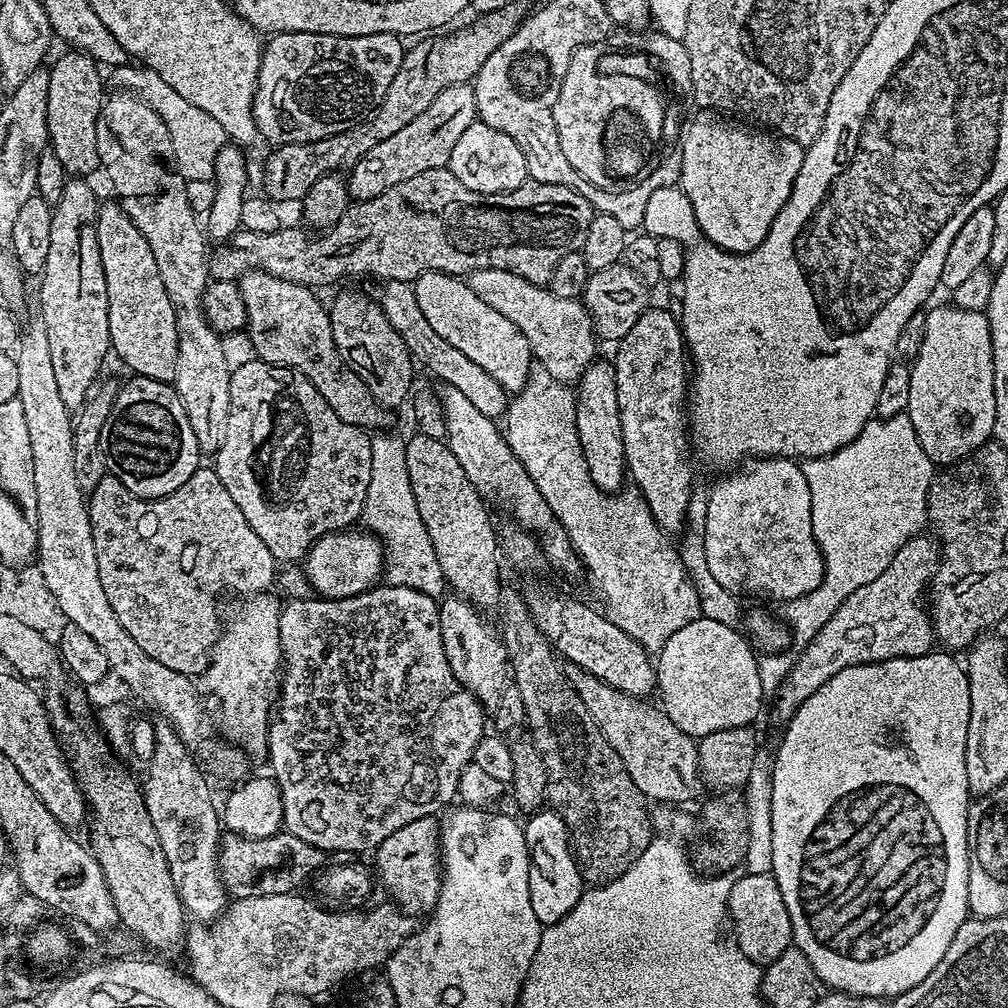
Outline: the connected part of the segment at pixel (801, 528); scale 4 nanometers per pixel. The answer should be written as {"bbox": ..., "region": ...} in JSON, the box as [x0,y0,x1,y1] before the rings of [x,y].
{"bbox":[702,456,824,602],"region":[[[782,456],[749,458],[743,461],[735,470],[721,476],[724,477],[713,486],[712,493],[708,496],[708,505],[704,508],[704,524],[702,523],[706,566],[710,566],[710,574],[714,574],[714,579],[718,581],[718,586],[722,586],[727,592],[731,592],[737,598],[743,597],[742,595],[757,596],[760,600],[781,600],[781,602],[796,600],[799,596],[810,594],[810,590],[817,588],[824,577],[824,555],[820,552],[820,547],[814,536],[810,482],[806,482],[806,474],[803,467],[797,461]]]}

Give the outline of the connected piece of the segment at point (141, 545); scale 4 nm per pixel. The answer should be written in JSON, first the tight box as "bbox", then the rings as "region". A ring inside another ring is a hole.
{"bbox":[87,466,278,678],"region":[[[212,466],[197,468],[196,473],[177,492],[165,496],[162,500],[153,501],[141,500],[139,496],[126,490],[126,486],[122,486],[117,476],[105,474],[98,482],[98,486],[90,490],[87,502],[88,517],[94,534],[94,554],[98,554],[98,576],[102,578],[102,590],[106,590],[106,598],[110,601],[110,607],[114,609],[118,622],[122,622],[126,634],[130,634],[130,638],[134,638],[134,642],[138,642],[138,646],[142,646],[142,650],[150,654],[150,658],[154,658],[154,662],[162,662],[162,666],[170,666],[170,670],[178,670],[178,674],[186,674],[193,678],[203,677],[222,631],[222,616],[220,620],[220,608],[216,605],[216,599],[227,588],[232,592],[241,592],[241,597],[244,598],[255,596],[258,592],[269,591],[277,579],[278,561],[270,554],[270,550],[266,550],[266,542],[262,542],[262,538],[254,534],[254,526],[246,522],[242,510],[238,510],[234,498],[230,498],[230,490],[222,486],[222,478],[218,478],[216,469]]]}

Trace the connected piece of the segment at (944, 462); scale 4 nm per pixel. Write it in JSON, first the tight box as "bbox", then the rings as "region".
{"bbox":[906,307,996,466],"region":[[[947,307],[928,312],[926,338],[922,338],[920,353],[910,364],[910,402],[906,413],[914,426],[919,451],[940,464],[936,466],[952,466],[956,461],[966,459],[971,452],[989,443],[996,430],[994,346],[990,322],[984,312]]]}

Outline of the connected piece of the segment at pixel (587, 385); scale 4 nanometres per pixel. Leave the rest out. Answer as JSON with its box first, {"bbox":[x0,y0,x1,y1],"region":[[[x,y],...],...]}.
{"bbox":[575,358,626,493],"region":[[[597,358],[581,374],[575,385],[576,425],[582,454],[590,470],[590,478],[601,492],[619,493],[619,488],[626,484],[626,465],[622,446],[622,418],[618,414],[618,382],[616,366],[611,359]]]}

